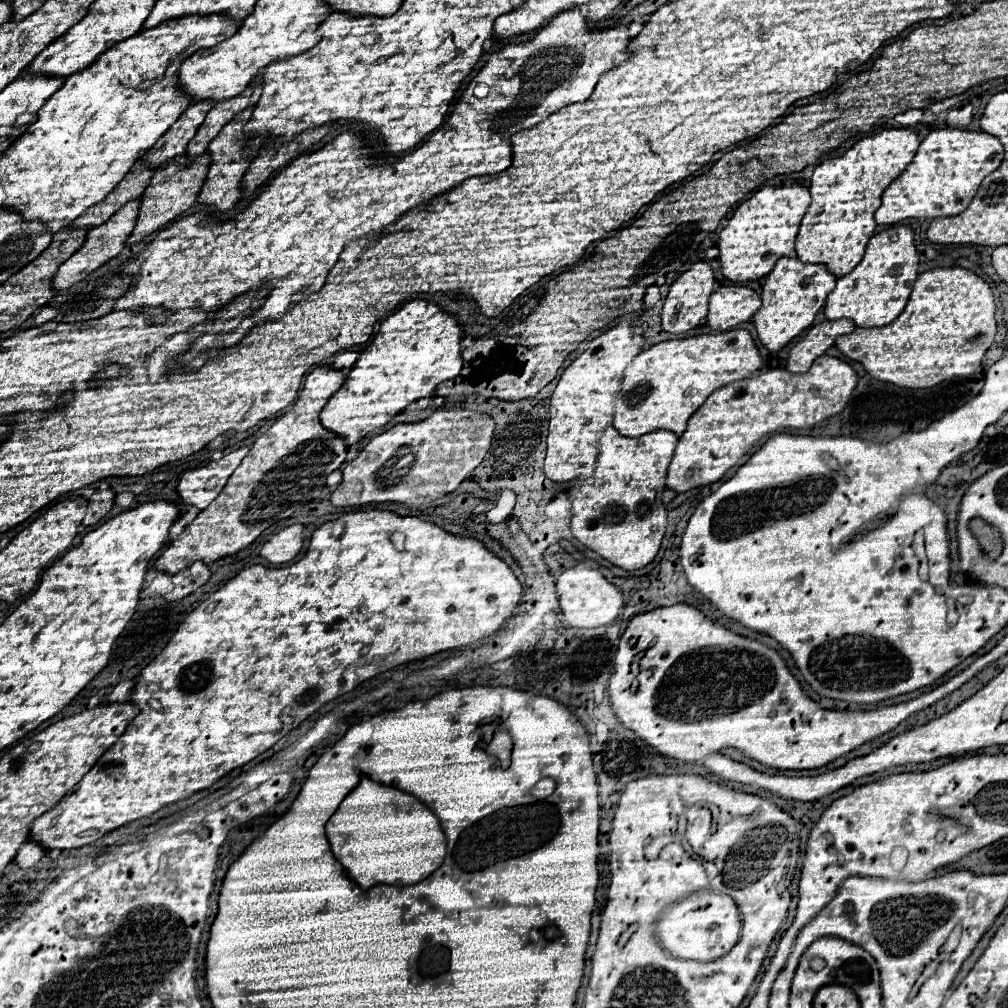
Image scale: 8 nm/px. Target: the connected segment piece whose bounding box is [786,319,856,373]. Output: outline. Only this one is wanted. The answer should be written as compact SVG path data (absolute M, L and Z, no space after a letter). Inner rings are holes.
M838 319L838 321L822 321L814 325L790 351L786 369L790 373L806 373L816 357L824 355L828 347L834 345L836 337L852 333L856 325L850 319Z

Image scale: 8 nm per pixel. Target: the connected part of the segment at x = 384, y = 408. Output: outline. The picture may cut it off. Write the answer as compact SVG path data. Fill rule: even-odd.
M424 299L408 301L380 323L380 331L360 353L340 391L322 409L320 423L342 437L346 445L358 443L410 403L430 397L442 381L458 377L462 369L460 341L462 331L454 317Z

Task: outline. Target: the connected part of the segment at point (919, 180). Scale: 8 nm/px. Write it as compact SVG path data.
M934 129L920 143L912 163L884 191L876 223L896 225L904 219L936 219L962 213L974 199L982 179L1000 167L1002 157L1002 143L984 131Z

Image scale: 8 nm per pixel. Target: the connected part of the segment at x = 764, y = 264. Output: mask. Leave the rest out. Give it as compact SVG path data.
M798 183L790 187L762 187L752 193L720 231L720 267L722 275L734 283L758 281L766 277L780 257L796 257L794 241L800 221L810 205L810 191Z

